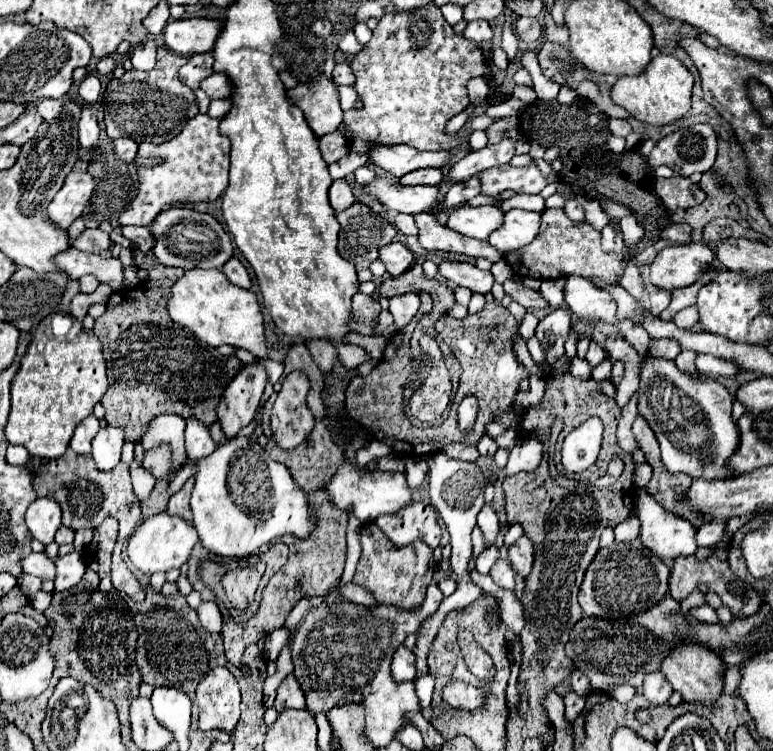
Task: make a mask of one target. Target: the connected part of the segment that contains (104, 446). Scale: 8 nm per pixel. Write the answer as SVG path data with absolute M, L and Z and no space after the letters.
M103 427L99 429L97 437L93 439L93 459L97 463L97 469L101 471L113 471L121 459L123 449L123 433L119 427Z

